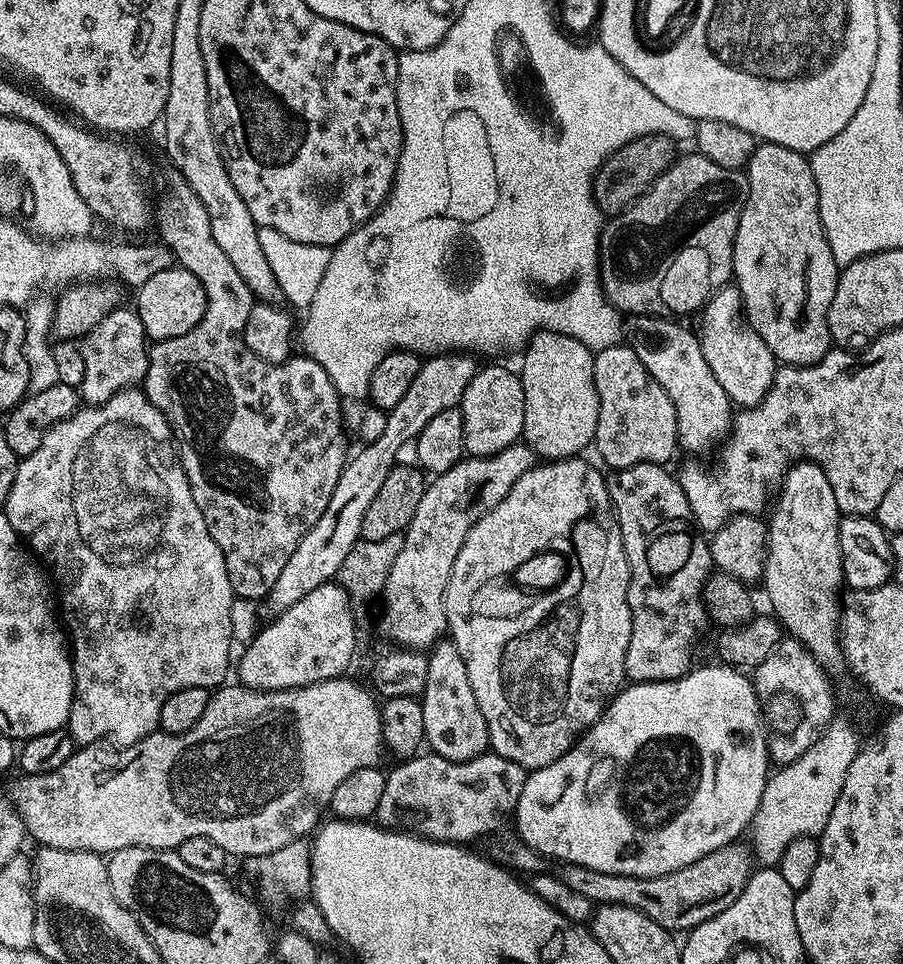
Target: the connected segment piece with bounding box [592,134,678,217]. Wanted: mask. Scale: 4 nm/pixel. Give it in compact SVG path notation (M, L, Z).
M657 134L639 136L637 140L632 140L613 152L592 179L592 197L595 198L601 213L605 217L619 217L625 209L635 204L647 192L649 186L672 165L673 160L677 159L676 148L677 141L671 136Z

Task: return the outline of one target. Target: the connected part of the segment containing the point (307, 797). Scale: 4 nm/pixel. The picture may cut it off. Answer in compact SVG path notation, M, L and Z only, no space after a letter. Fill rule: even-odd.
M337 678L323 680L317 684L307 684L297 688L283 688L273 692L261 692L254 688L235 686L236 688L221 687L211 693L206 714L198 718L198 722L190 730L185 732L165 732L157 730L151 732L146 738L142 738L133 744L125 744L117 747L117 752L111 752L99 743L85 744L73 751L68 759L58 770L43 772L40 776L28 776L20 778L10 791L10 799L16 806L20 817L24 819L24 826L29 837L32 836L39 843L48 848L61 848L62 850L82 850L83 852L99 852L111 854L127 848L163 848L175 850L186 838L210 838L210 842L218 842L222 850L226 850L229 857L265 856L272 854L274 850L282 850L290 842L303 839L321 823L320 815L329 811L334 790L354 774L359 768L374 768L381 762L380 755L386 752L384 739L384 718L381 705L377 697L367 687L363 688L356 680L349 678Z

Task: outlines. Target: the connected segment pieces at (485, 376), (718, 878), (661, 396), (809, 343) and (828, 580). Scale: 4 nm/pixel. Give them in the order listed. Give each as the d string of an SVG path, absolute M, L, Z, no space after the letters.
M492 364L470 378L458 405L464 422L464 451L468 456L493 456L517 443L524 434L524 395L515 371Z
M733 842L698 858L698 862L690 862L690 866L682 866L682 870L674 870L670 874L662 874L658 878L638 878L626 874L602 874L602 870L590 870L586 866L561 863L558 875L570 890L578 890L593 905L622 904L654 918L658 926L662 926L673 934L683 933L698 927L702 922L722 914L730 902L742 894L746 882L753 874L754 852L747 843Z
M621 342L595 353L594 380L600 399L594 448L600 451L600 456L609 464L609 469L629 468L635 464L667 465L668 459L678 452L680 435L678 434L676 407L666 394L666 390L662 390L662 386L646 370L646 366L642 366L638 354L634 354L632 347Z
M760 142L757 143L755 150L752 151L751 158L748 159L746 175L748 178L748 197L738 222L738 230L734 238L734 258L732 259L734 284L735 287L739 288L740 296L744 300L744 315L748 317L748 321L752 323L754 330L758 330L762 342L766 342L766 346L770 346L770 350L775 354L781 365L817 364L833 347L834 337L828 325L828 308L834 302L834 294L840 281L841 269L837 265L834 254L830 250L830 242L824 233L822 218L820 217L820 203L818 202L818 186L814 182L809 157L803 152L795 152L781 144Z
M793 463L784 473L771 512L772 517L766 520L768 546L762 577L764 592L772 603L771 611L795 639L807 645L817 660L832 664L842 656L840 588L845 587L845 582L838 546L842 513L826 474L817 464Z

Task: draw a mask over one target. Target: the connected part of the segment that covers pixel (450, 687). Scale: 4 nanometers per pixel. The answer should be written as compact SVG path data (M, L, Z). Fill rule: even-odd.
M441 638L432 645L427 653L427 658L426 686L419 697L427 747L432 747L429 749L435 755L445 756L447 760L469 760L489 751L486 718L482 718L482 710L478 710L478 698L474 698L474 690L470 686L470 678L466 674L466 662L462 662L462 654L458 654L458 646L451 638Z

